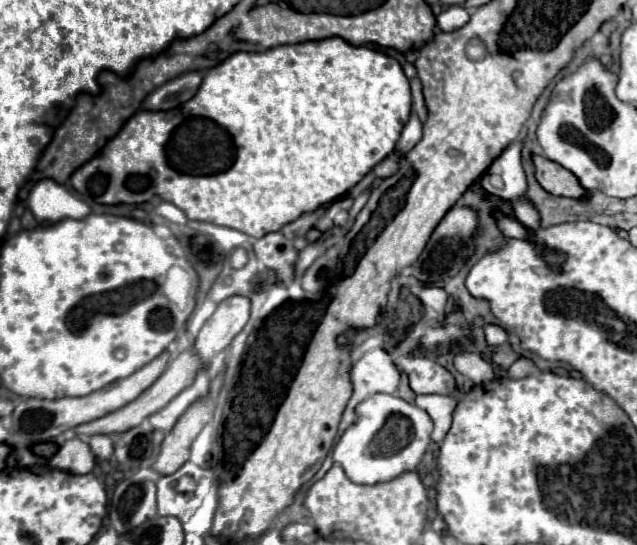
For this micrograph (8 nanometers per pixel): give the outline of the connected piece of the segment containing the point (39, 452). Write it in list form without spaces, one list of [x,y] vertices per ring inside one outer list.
[[[44,442],[44,444],[36,444],[36,446],[30,446],[30,450],[36,454],[36,456],[42,456],[42,458],[50,458],[58,446],[52,444],[52,442]]]

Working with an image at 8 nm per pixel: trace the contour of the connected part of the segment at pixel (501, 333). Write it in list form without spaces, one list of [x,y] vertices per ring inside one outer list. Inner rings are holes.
[[[486,324],[484,332],[486,332],[486,342],[488,342],[490,348],[498,346],[498,344],[504,344],[508,340],[508,332],[500,324]]]

